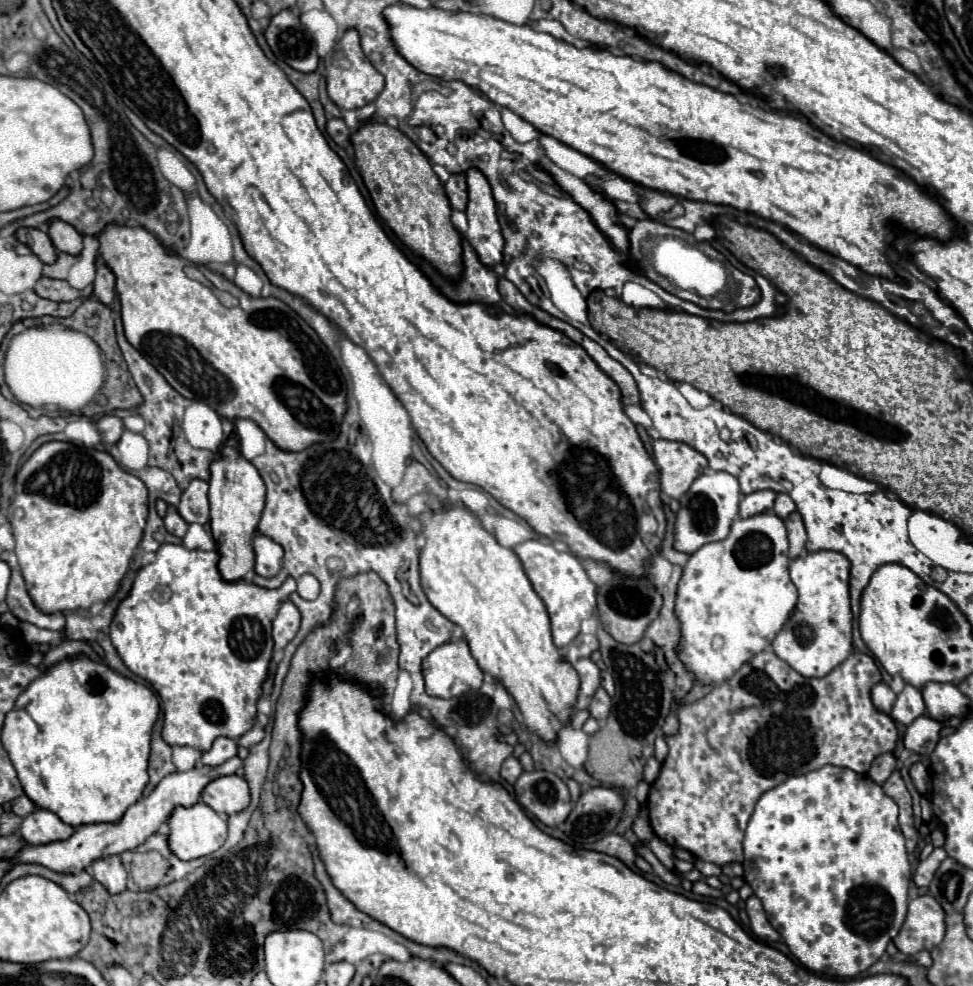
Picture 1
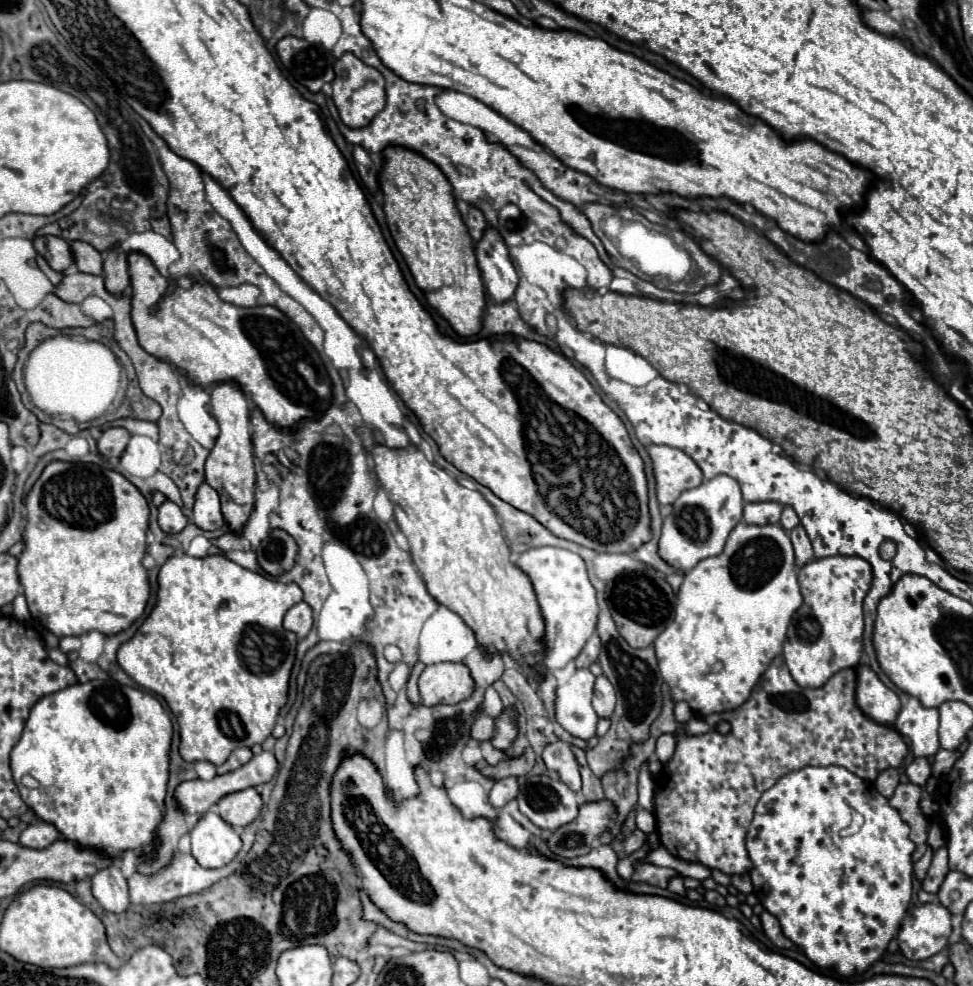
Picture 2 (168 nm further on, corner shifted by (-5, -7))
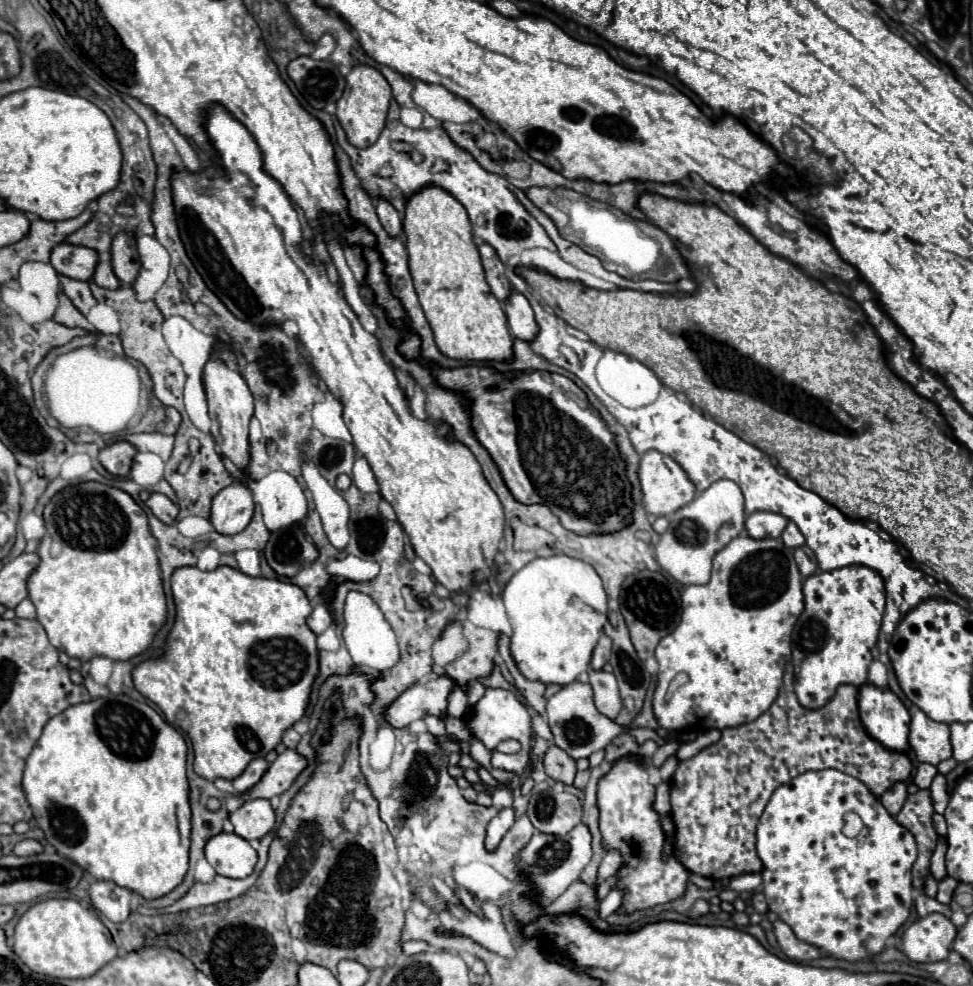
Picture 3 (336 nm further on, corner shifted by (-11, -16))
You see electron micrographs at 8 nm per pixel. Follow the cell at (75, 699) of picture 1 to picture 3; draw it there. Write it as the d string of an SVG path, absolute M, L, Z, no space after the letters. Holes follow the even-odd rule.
M111 694L69 706L45 724L27 758L23 790L37 826L61 856L77 862L97 880L111 880L151 900L171 892L187 874L191 810L185 760L183 736L157 710L125 694Z

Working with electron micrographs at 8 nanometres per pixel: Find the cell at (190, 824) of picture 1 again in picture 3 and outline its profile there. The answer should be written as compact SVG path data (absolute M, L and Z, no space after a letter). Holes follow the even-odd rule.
M219 832L211 836L205 844L205 860L219 876L245 878L253 872L257 852L241 836Z

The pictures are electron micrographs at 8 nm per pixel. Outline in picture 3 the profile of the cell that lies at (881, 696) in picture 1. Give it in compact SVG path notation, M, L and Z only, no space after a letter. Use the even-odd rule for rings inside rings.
M869 682L859 686L859 714L869 736L881 740L885 748L907 752L909 712L889 688L881 688Z

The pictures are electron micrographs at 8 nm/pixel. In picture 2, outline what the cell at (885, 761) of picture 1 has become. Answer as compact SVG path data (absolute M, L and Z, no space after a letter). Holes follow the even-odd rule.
M887 769L887 771L883 771L883 773L875 779L877 791L879 791L883 797L887 797L887 799L893 795L897 783L899 783L899 771L897 771L897 769Z

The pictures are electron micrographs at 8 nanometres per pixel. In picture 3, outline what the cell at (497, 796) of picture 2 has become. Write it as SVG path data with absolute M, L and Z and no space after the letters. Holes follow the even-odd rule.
M513 806L499 810L499 814L487 826L487 840L485 840L487 848L495 848L499 844L499 840L503 838L503 834L513 826L513 822L515 822Z

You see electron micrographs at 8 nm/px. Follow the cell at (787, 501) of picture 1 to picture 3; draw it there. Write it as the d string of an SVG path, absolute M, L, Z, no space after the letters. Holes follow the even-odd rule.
M789 522L787 524L787 528L781 534L781 540L783 540L783 544L787 548L797 548L797 546L803 546L805 544L805 536L801 534L801 530L797 528L795 522Z

